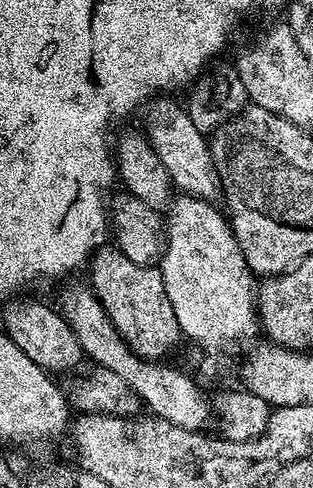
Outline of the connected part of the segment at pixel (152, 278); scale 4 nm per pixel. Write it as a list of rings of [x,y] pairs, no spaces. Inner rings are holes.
[[[102,246],[97,249],[96,252],[93,253],[91,257],[91,269],[93,268],[93,281],[91,281],[91,287],[99,298],[99,302],[103,306],[103,310],[108,316],[111,318],[111,322],[115,326],[115,330],[118,334],[121,335],[122,340],[124,340],[125,345],[129,347],[136,356],[141,357],[142,360],[151,360],[154,362],[161,362],[164,361],[166,358],[165,356],[169,356],[172,354],[173,351],[177,348],[177,343],[182,343],[183,337],[181,335],[181,327],[179,326],[179,322],[175,318],[175,310],[171,310],[171,298],[167,298],[167,290],[163,286],[163,278],[161,277],[161,270],[160,267],[157,266],[148,266],[145,264],[136,264],[135,262],[131,262],[127,259],[126,256],[121,253],[121,249],[116,246]]]

